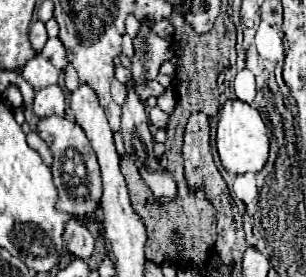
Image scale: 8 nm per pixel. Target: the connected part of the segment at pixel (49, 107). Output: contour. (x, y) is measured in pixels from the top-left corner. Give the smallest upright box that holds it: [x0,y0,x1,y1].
[34,85,66,117]

